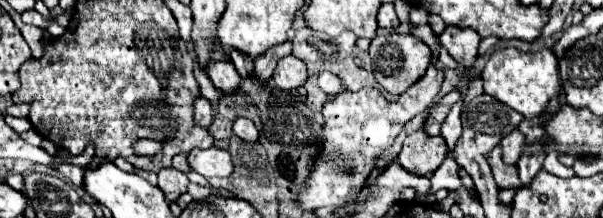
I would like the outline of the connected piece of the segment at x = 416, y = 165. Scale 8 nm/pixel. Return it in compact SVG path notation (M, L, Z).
M408 136L404 140L398 162L416 176L426 176L440 166L448 156L448 146L442 136Z

